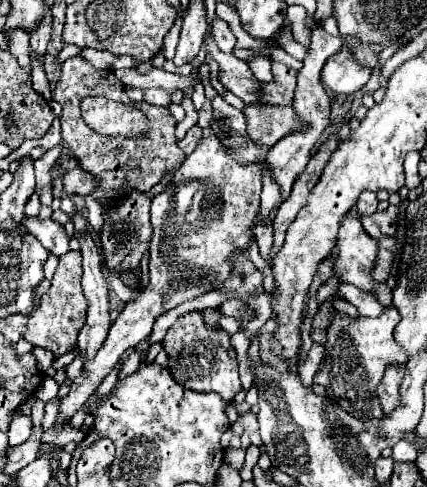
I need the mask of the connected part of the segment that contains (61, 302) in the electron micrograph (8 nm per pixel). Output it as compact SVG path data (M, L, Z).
M67 252L59 257L59 266L53 276L53 284L47 294L41 296L39 308L29 316L27 332L23 338L31 342L33 346L41 346L51 350L55 356L63 356L71 346L77 342L77 332L83 328L85 318L87 318L87 308L89 300L81 292L81 252Z

